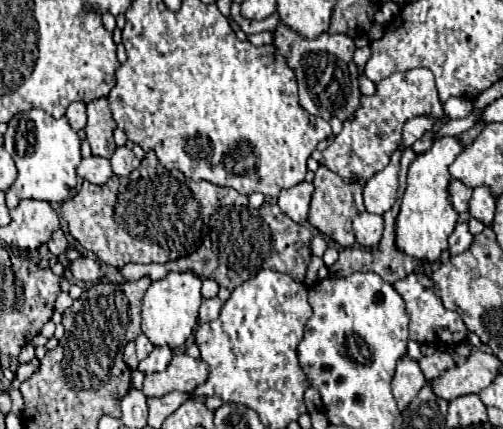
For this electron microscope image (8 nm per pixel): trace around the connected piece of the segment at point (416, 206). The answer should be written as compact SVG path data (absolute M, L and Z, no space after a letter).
M441 137L431 145L427 153L419 155L411 163L407 175L407 189L401 199L401 209L395 221L395 241L401 253L413 259L435 263L439 255L447 249L447 237L457 225L457 211L447 199L447 185L451 181L447 167L453 163L461 149L463 145L455 137Z

